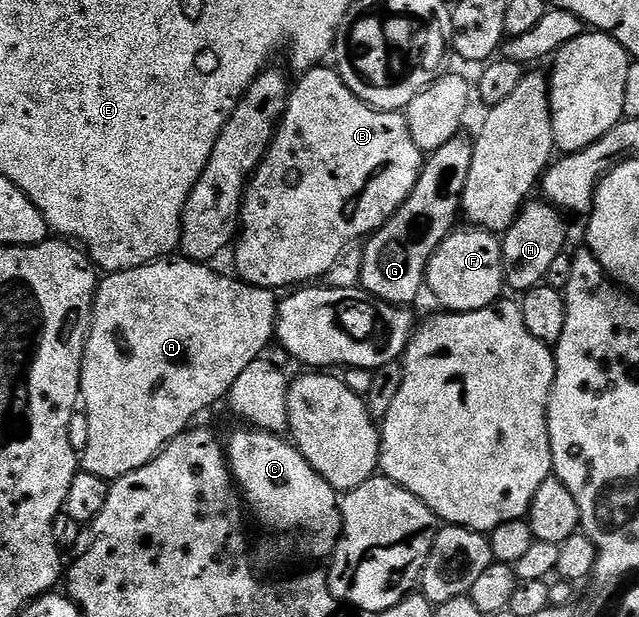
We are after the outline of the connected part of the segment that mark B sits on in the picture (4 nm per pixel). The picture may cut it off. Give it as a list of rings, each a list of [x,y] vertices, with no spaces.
[[[319,64],[313,70],[305,71],[299,78],[302,79],[293,83],[290,99],[286,102],[286,110],[283,112],[282,120],[274,132],[274,140],[246,187],[242,199],[240,237],[233,247],[233,250],[235,249],[234,266],[238,269],[236,271],[237,277],[249,286],[263,286],[264,289],[275,292],[281,291],[281,286],[298,288],[303,284],[325,279],[327,272],[332,268],[332,264],[336,264],[336,260],[340,260],[340,256],[351,244],[357,243],[354,242],[357,238],[359,240],[369,238],[400,209],[404,200],[408,200],[412,188],[416,188],[416,180],[420,176],[424,161],[424,151],[416,148],[416,140],[412,140],[412,136],[408,132],[405,113],[393,110],[376,110],[367,102],[361,102],[344,84],[344,80],[338,75],[337,69],[326,64]]]

